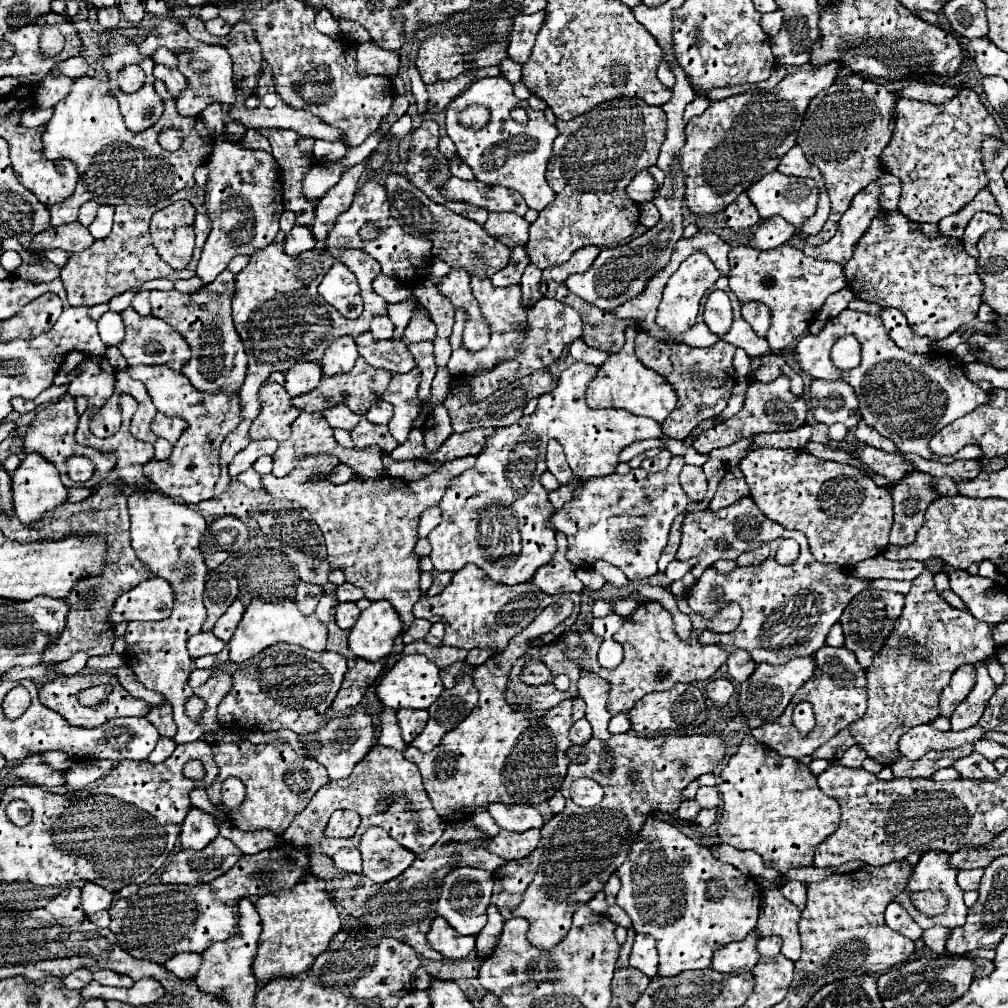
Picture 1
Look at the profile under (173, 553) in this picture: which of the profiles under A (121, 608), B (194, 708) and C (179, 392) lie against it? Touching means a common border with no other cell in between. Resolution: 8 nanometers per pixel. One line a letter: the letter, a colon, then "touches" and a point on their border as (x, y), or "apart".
A: touches (171, 610)
B: touches (203, 712)
C: touches (173, 498)

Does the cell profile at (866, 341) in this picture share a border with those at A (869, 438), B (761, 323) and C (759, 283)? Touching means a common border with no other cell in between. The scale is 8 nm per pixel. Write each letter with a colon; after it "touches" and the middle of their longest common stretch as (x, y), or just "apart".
A: touches (879, 433)
B: apart
C: touches (796, 340)

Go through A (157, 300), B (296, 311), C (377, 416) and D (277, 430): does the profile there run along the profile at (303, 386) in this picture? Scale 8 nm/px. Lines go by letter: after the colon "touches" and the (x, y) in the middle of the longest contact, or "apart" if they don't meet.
A: apart
B: touches (301, 361)
C: apart
D: touches (286, 391)

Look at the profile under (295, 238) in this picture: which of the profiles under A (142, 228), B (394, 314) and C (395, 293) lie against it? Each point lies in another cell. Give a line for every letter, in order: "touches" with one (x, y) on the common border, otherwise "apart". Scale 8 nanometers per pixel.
A: apart
B: apart
C: apart

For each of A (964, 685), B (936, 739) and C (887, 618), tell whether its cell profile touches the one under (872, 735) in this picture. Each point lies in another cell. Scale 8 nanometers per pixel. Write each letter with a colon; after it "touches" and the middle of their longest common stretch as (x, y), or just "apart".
A: touches (948, 683)
B: touches (905, 732)
C: touches (888, 635)

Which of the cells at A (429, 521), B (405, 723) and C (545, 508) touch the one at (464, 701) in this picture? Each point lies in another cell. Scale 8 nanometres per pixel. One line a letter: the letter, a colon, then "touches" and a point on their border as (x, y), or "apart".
A: apart
B: touches (423, 728)
C: apart

